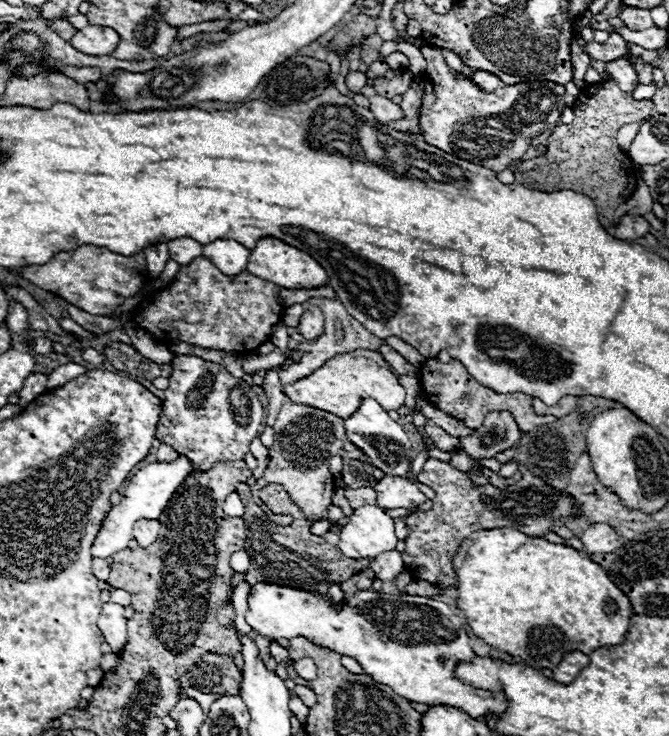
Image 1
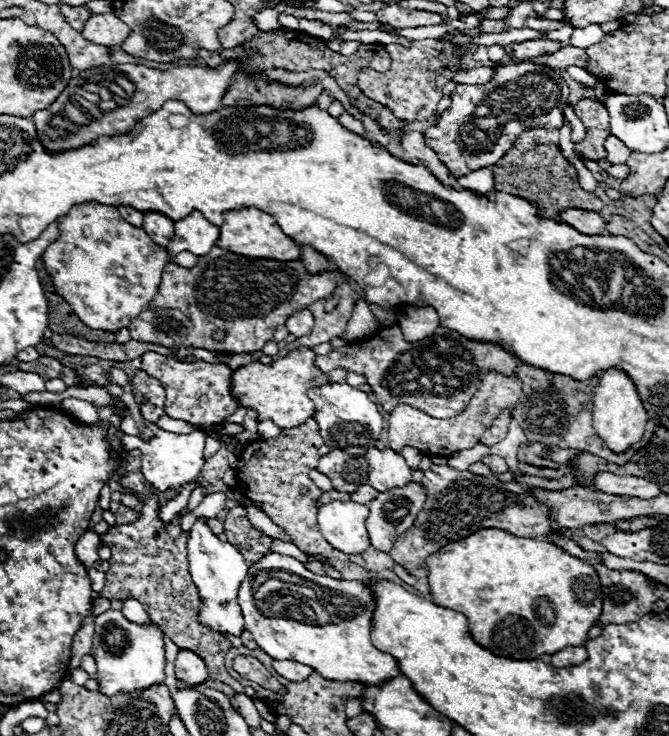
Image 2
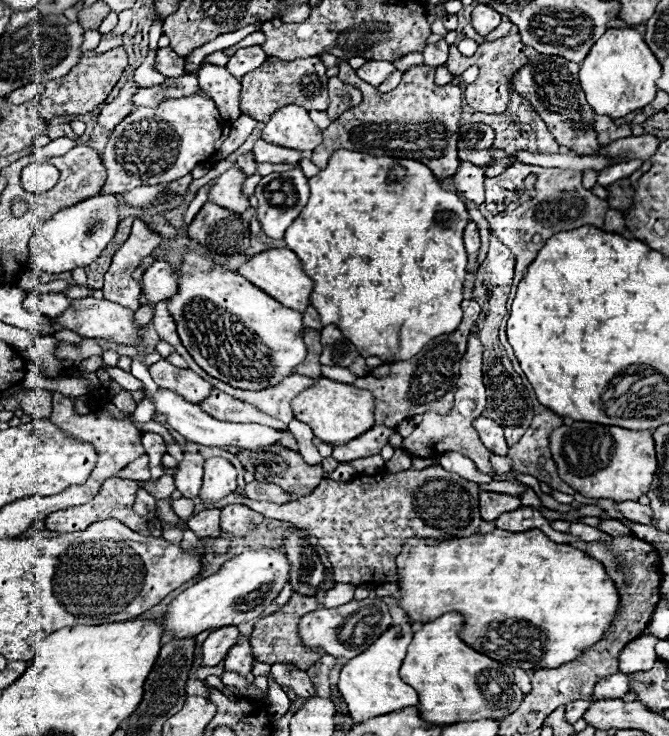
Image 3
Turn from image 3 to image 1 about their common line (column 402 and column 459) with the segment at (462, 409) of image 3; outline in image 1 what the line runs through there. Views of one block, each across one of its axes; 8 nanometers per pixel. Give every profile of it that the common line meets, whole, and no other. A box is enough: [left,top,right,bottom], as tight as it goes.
[426,420,460,452]

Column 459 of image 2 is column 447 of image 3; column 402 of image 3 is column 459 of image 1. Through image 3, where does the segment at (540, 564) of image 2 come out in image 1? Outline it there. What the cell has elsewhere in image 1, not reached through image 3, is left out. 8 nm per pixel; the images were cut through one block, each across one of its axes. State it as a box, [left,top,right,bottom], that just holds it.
[452,528,634,670]

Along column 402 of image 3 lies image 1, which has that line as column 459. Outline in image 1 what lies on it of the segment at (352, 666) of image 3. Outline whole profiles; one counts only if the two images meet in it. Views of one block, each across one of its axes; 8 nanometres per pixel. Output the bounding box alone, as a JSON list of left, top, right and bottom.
[246,582,506,718]

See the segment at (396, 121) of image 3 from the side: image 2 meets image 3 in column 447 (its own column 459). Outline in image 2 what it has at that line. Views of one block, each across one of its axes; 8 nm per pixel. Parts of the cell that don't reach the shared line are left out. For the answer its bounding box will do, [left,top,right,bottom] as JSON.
[424,62,568,178]

